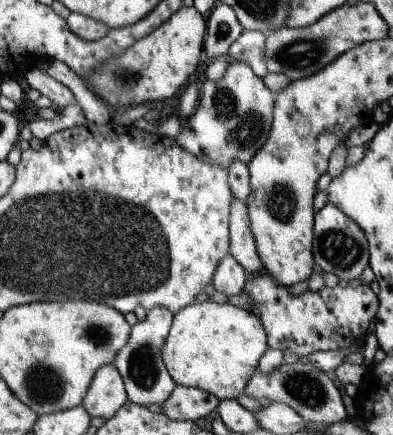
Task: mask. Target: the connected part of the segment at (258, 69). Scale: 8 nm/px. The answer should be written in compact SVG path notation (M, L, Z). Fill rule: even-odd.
M242 30L229 46L226 57L228 60L245 62L257 77L262 78L268 72L264 60L264 38L260 31Z

